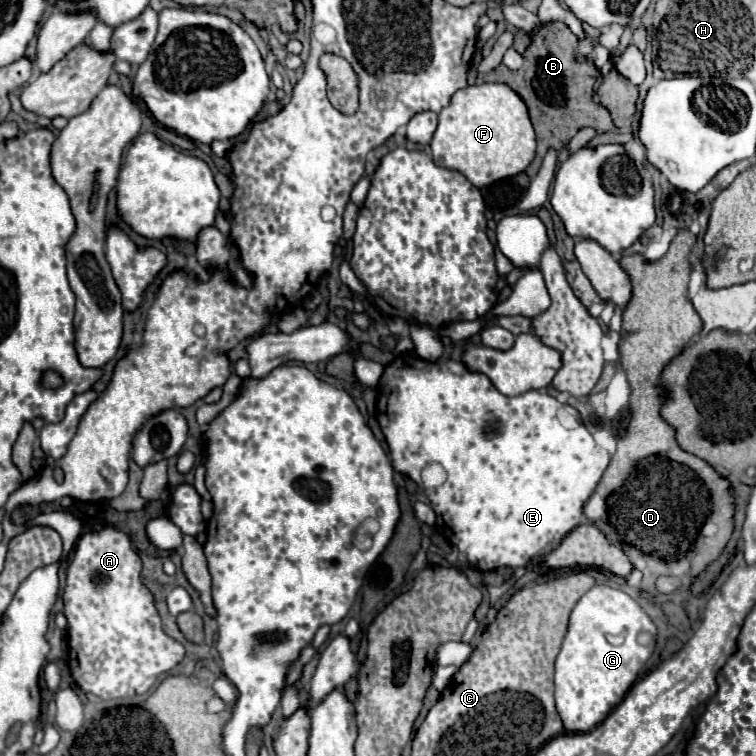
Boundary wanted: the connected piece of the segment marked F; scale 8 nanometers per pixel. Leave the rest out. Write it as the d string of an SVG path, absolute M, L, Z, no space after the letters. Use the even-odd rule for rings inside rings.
M504 83L468 85L456 91L438 115L438 129L430 141L438 167L460 171L474 187L514 177L524 171L536 153L536 135L522 99Z

